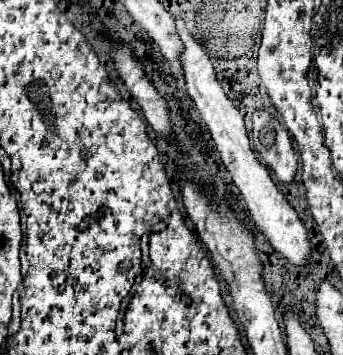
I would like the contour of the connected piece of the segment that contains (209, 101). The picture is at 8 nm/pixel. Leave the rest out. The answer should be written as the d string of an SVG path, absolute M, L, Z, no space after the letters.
M177 19L177 33L185 45L185 53L181 57L181 63L183 63L183 71L185 71L189 97L195 101L197 111L201 113L201 119L205 121L205 125L215 141L215 147L221 153L225 167L229 169L229 173L233 177L233 183L241 191L241 197L251 213L253 223L267 237L271 247L275 251L279 251L291 265L295 265L299 269L307 269L311 263L313 245L311 245L311 239L309 239L309 233L307 233L303 221L297 217L295 209L287 203L285 195L273 183L267 167L257 161L255 153L251 151L249 139L247 139L243 115L239 113L237 107L233 107L233 103L223 93L221 85L215 79L215 71L213 71L213 65L211 65L207 53L203 51L203 47L199 43L195 43L195 39L189 35L189 31L185 29L181 19Z

